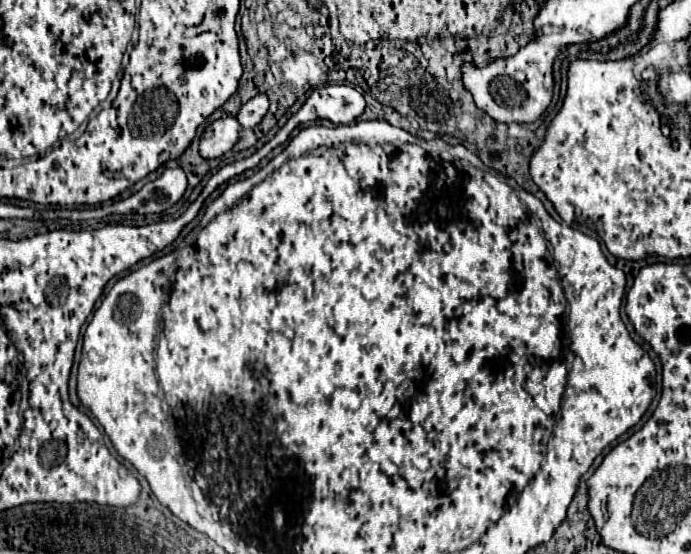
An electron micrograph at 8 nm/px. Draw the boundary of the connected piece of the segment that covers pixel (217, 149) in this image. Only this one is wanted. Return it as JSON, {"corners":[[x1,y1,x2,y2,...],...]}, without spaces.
{"corners":[[225,117,219,121,213,121,205,127,201,141,199,141,199,153,205,159,215,159,227,153,239,139,241,125,233,117]]}

